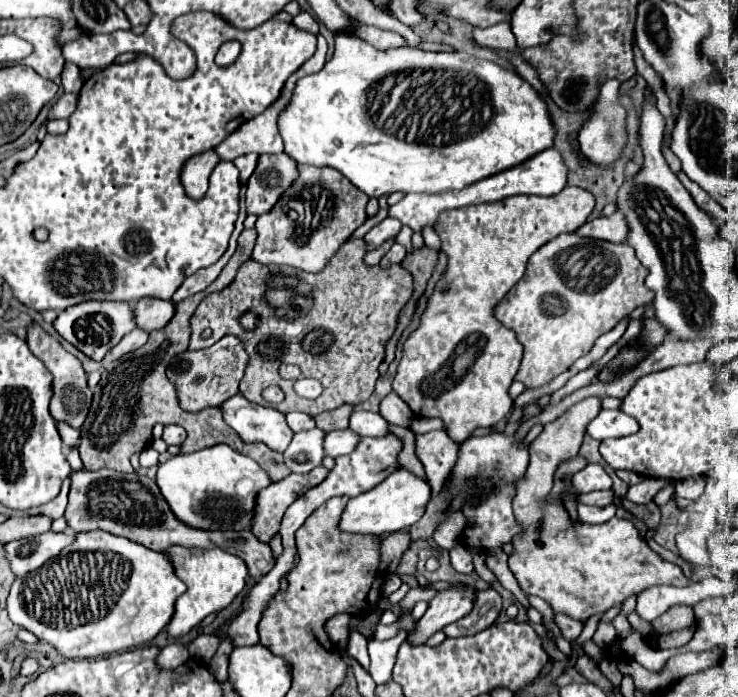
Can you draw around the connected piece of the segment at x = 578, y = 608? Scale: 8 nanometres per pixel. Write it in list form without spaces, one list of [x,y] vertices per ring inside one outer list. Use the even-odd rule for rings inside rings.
[[[586,397],[580,403],[572,405],[556,421],[544,425],[544,431],[530,445],[530,465],[528,465],[526,477],[518,481],[518,491],[514,497],[514,515],[518,515],[518,523],[522,523],[524,533],[518,535],[518,539],[514,539],[514,555],[510,555],[510,559],[508,559],[510,571],[514,573],[514,577],[518,579],[520,587],[526,593],[542,597],[544,601],[548,601],[552,605],[552,609],[556,613],[562,611],[578,621],[586,621],[598,611],[608,611],[610,607],[622,603],[630,595],[640,593],[654,585],[674,585],[674,587],[688,585],[688,579],[684,577],[682,569],[676,563],[670,563],[670,561],[662,559],[658,553],[654,553],[648,547],[648,543],[638,535],[638,529],[634,527],[632,521],[612,517],[604,525],[570,523],[570,517],[560,503],[544,501],[550,495],[550,489],[554,485],[554,473],[556,473],[558,465],[562,461],[578,455],[586,427],[600,413],[600,409],[602,409],[600,397]]]

